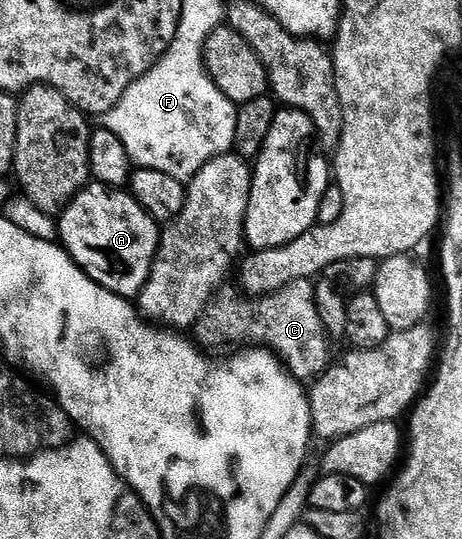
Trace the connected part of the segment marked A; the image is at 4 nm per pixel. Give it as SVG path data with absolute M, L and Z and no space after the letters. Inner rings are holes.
M94 180L82 187L61 211L58 222L60 245L94 282L121 298L137 299L152 272L158 254L159 223L133 194L111 189Z

